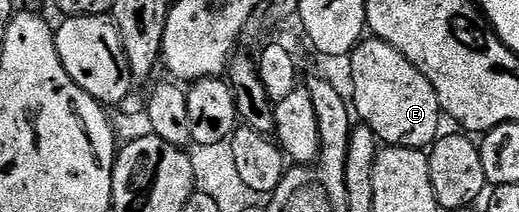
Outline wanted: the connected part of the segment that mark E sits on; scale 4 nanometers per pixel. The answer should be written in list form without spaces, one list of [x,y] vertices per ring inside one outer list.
[[[375,36],[361,41],[352,51],[350,61],[353,86],[350,102],[355,117],[369,126],[385,147],[408,146],[411,150],[431,147],[441,133],[442,111],[430,80],[402,52]]]

